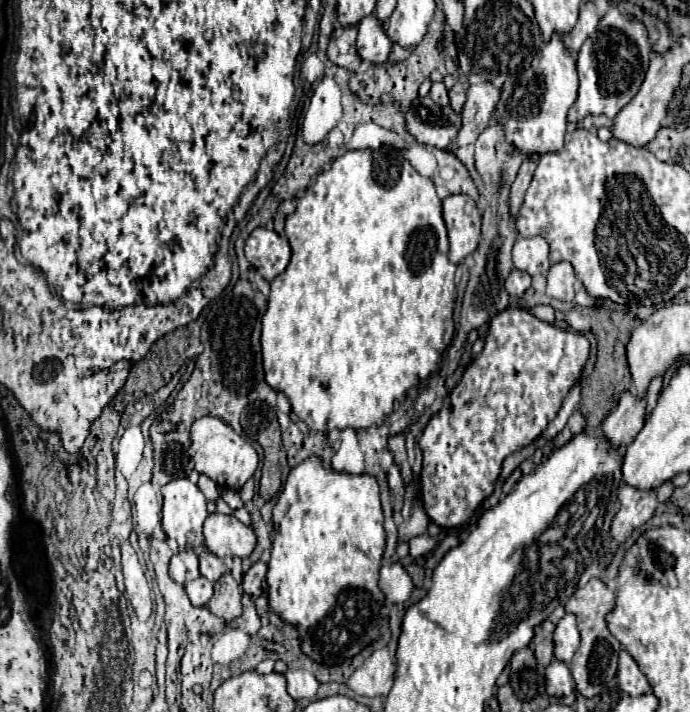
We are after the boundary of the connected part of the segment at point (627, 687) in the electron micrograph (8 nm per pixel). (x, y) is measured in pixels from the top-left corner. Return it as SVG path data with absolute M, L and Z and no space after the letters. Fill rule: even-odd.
M623 649L619 655L619 687L629 695L645 695L651 691L647 677L641 673L635 659Z

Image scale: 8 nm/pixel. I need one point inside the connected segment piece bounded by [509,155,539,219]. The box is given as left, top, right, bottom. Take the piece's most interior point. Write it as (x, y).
(520, 185)

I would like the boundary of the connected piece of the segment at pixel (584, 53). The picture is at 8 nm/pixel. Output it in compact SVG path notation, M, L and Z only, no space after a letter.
M611 3L609 13L597 25L597 31L583 43L577 53L579 97L569 109L569 121L577 123L587 115L615 117L639 91L649 67L647 29L641 21L629 21L617 5Z

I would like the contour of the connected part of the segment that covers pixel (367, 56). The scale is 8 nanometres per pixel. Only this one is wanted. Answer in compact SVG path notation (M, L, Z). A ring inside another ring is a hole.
M369 15L359 23L355 49L361 61L369 61L373 65L381 65L389 59L391 39L385 33L385 25L379 23L375 15Z

